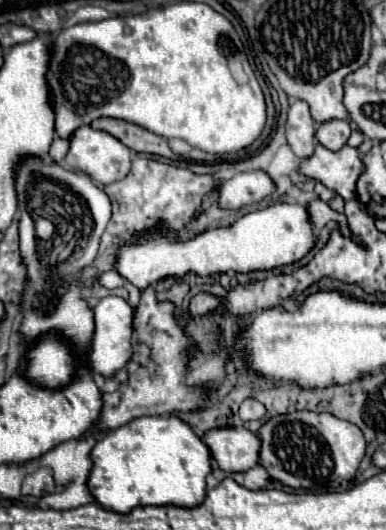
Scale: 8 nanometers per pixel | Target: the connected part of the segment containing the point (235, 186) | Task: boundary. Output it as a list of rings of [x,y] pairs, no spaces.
[[[263,170],[241,172],[219,186],[217,204],[223,210],[239,210],[241,206],[261,202],[273,192],[275,192],[275,184]]]

